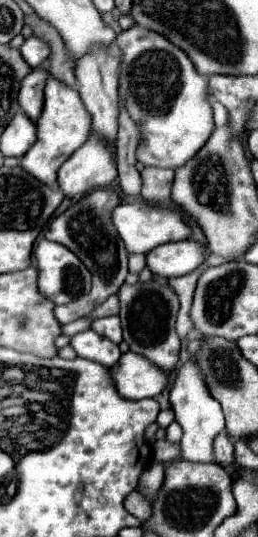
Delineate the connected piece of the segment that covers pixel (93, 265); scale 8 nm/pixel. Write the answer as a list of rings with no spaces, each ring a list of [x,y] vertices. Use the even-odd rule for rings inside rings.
[[[112,188],[94,190],[86,198],[82,198],[74,206],[70,206],[66,212],[56,216],[46,230],[46,234],[52,234],[52,236],[46,236],[48,240],[58,242],[58,244],[66,246],[68,250],[72,250],[82,260],[82,264],[92,272],[90,294],[66,304],[66,306],[54,308],[54,314],[60,324],[68,324],[82,316],[88,316],[108,296],[118,294],[120,286],[124,284],[124,278],[128,276],[128,254],[126,254],[126,248],[122,246],[122,240],[118,238],[118,232],[114,232],[114,226],[110,222],[110,210],[118,202],[120,202],[120,196],[116,190],[112,190]]]

